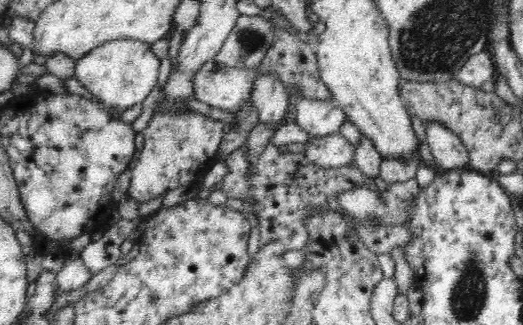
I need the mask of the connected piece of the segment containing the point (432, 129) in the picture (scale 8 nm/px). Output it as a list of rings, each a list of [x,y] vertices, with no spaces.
[[[437,122],[426,126],[426,136],[438,170],[469,168],[469,155],[459,135]]]

